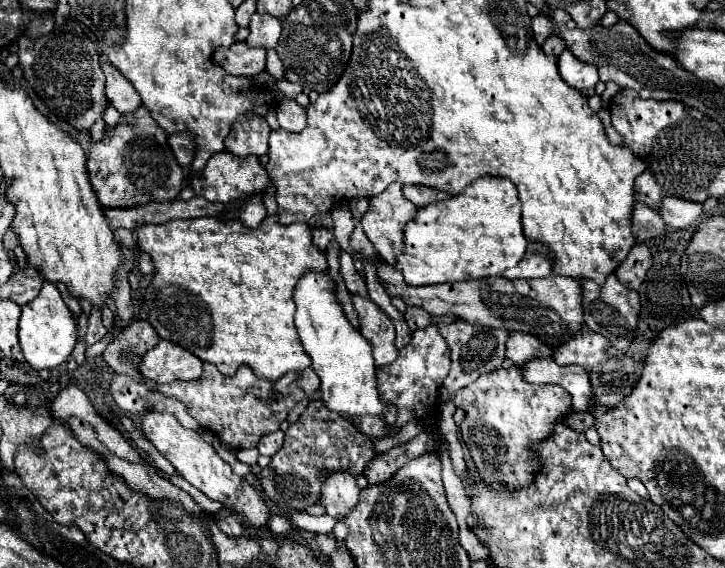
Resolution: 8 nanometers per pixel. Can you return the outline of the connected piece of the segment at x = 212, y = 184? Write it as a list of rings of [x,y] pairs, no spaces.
[[[227,151],[213,155],[207,161],[205,169],[199,171],[199,173],[195,173],[193,175],[193,181],[191,181],[193,191],[197,195],[205,197],[211,203],[233,203],[233,201],[237,201],[241,197],[249,197],[249,195],[253,195],[257,191],[267,189],[267,185],[269,185],[267,171],[259,163],[257,157],[253,157],[253,155],[249,155],[249,157],[235,157],[235,155],[227,153]]]

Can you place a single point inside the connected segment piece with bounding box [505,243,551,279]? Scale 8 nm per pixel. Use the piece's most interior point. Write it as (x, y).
(535, 264)

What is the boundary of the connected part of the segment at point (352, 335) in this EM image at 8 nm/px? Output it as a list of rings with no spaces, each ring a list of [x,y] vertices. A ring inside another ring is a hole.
[[[307,273],[305,277],[301,277],[295,289],[295,305],[295,325],[305,347],[305,353],[313,361],[311,367],[321,379],[319,391],[323,405],[349,421],[353,421],[353,417],[365,415],[379,417],[385,423],[383,437],[395,437],[399,433],[399,429],[393,429],[397,421],[397,409],[381,401],[377,391],[377,375],[371,347],[365,341],[365,337],[351,327],[343,309],[339,307],[339,301],[335,297],[335,283],[329,277],[329,273]]]

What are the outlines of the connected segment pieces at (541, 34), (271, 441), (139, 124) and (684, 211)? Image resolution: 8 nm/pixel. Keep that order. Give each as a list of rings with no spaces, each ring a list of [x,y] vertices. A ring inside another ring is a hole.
[[[543,15],[533,17],[533,33],[535,33],[535,41],[543,45],[543,41],[551,35],[551,21]]]
[[[277,429],[277,431],[261,437],[257,449],[259,449],[261,455],[269,455],[271,457],[271,455],[275,455],[281,449],[281,445],[283,445],[283,431]]]
[[[145,107],[137,109],[137,113],[129,117],[129,121],[121,121],[113,131],[105,133],[99,143],[91,143],[87,171],[89,183],[103,207],[135,207],[151,201],[173,201],[179,197],[185,183],[185,171],[175,161],[171,147],[167,145],[167,135],[163,133],[163,129],[159,129],[157,123],[153,123],[153,117],[149,117],[149,111]]]
[[[665,197],[659,213],[661,213],[661,217],[665,217],[665,223],[669,227],[687,229],[703,215],[703,207],[701,207],[701,203],[677,201],[677,197]]]

